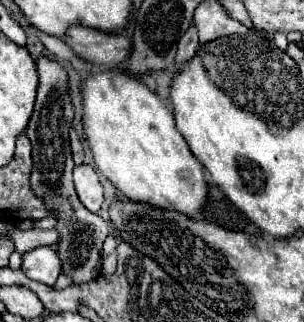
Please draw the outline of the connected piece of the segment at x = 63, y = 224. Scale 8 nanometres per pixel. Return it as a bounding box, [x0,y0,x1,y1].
[25,58,109,286]

